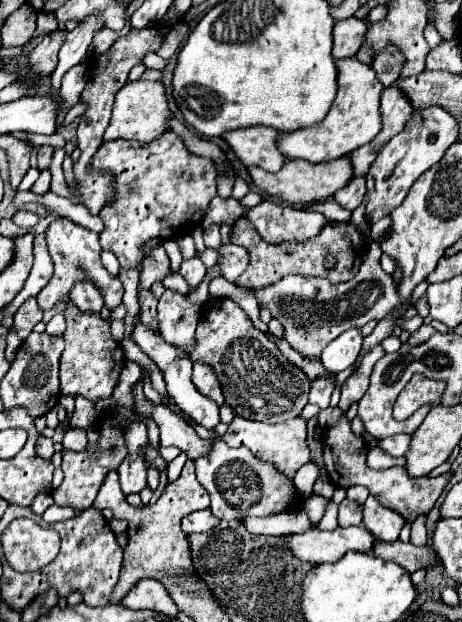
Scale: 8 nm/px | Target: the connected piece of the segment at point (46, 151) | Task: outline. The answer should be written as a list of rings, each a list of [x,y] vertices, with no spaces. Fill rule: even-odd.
[[[49,145],[39,146],[38,167],[40,170],[45,170],[49,168],[53,153],[54,149],[51,146]]]

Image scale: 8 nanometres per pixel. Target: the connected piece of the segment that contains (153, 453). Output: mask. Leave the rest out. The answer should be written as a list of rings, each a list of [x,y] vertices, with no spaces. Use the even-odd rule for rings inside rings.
[[[147,446],[145,448],[145,460],[147,460],[147,466],[157,466],[159,470],[163,470],[163,466],[165,466],[165,462],[163,462],[163,458],[161,458],[161,454],[159,454],[159,450],[153,450],[151,446]]]

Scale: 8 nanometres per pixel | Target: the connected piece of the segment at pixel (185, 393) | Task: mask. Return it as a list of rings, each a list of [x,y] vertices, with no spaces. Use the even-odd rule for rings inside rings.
[[[139,322],[139,326],[135,326],[131,334],[131,340],[159,366],[159,370],[163,372],[163,378],[165,378],[165,384],[167,384],[167,394],[177,402],[177,406],[187,412],[197,424],[205,426],[207,430],[215,432],[215,426],[219,424],[219,406],[211,400],[211,398],[205,398],[203,394],[199,394],[191,382],[191,366],[193,362],[189,358],[185,358],[185,352],[183,350],[177,350],[175,346],[169,346],[159,334],[151,332],[143,322]]]

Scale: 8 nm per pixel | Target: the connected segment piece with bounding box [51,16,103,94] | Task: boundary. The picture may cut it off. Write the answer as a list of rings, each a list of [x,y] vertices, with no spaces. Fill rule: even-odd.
[[[89,16],[83,22],[77,24],[77,28],[73,32],[67,34],[65,44],[59,50],[59,64],[55,68],[55,72],[51,74],[51,94],[57,94],[59,86],[61,86],[61,78],[77,64],[83,62],[83,58],[87,56],[87,48],[91,44],[91,38],[95,34],[95,30],[99,30],[103,26],[103,20],[97,16]]]

